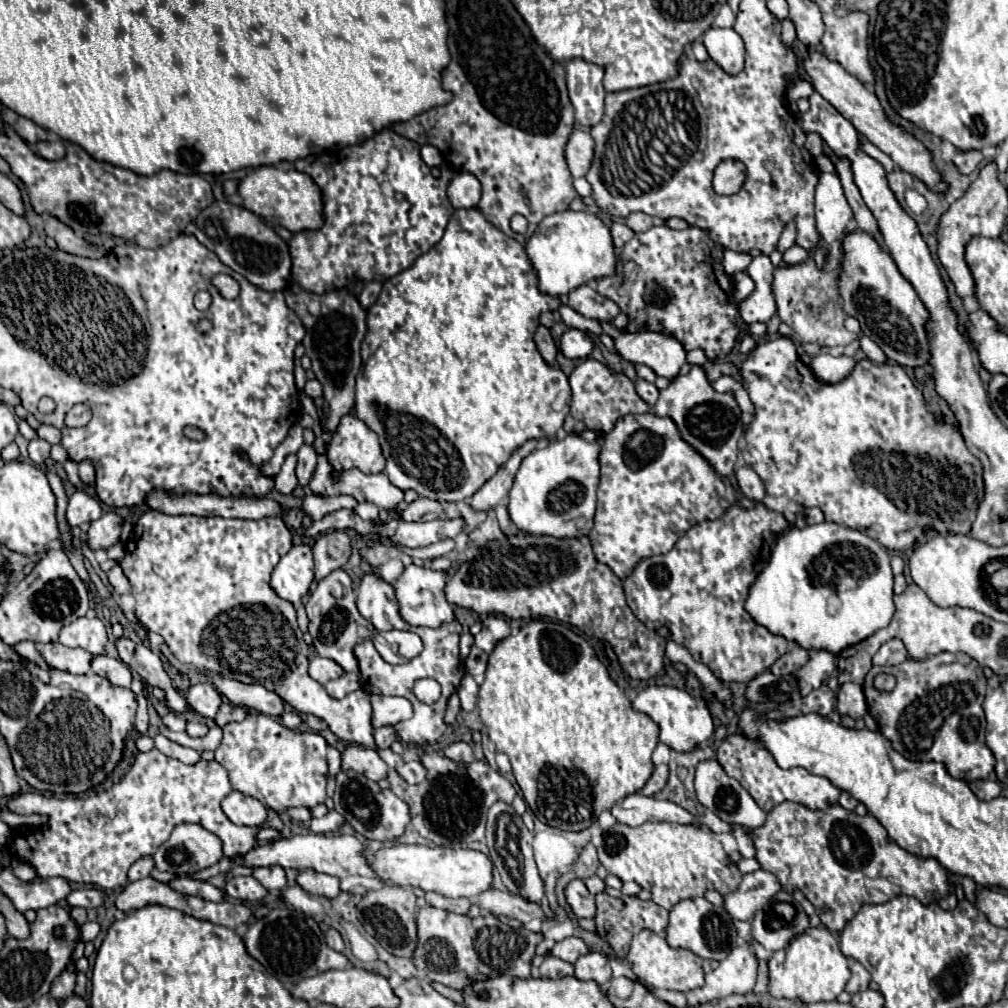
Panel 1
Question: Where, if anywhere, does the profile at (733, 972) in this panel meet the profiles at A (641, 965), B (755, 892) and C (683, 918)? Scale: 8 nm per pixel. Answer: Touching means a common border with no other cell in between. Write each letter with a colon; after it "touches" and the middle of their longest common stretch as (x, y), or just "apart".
A: touches (697, 988)
B: apart
C: touches (728, 953)

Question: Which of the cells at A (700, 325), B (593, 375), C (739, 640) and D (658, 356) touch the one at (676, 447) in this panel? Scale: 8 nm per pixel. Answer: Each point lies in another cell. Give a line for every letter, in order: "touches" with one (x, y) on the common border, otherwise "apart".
A: apart
B: touches (624, 416)
C: touches (677, 540)
D: apart

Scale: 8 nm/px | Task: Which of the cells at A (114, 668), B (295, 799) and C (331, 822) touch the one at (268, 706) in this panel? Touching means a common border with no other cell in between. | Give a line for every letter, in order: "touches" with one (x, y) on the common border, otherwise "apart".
A: apart
B: touches (264, 714)
C: apart

